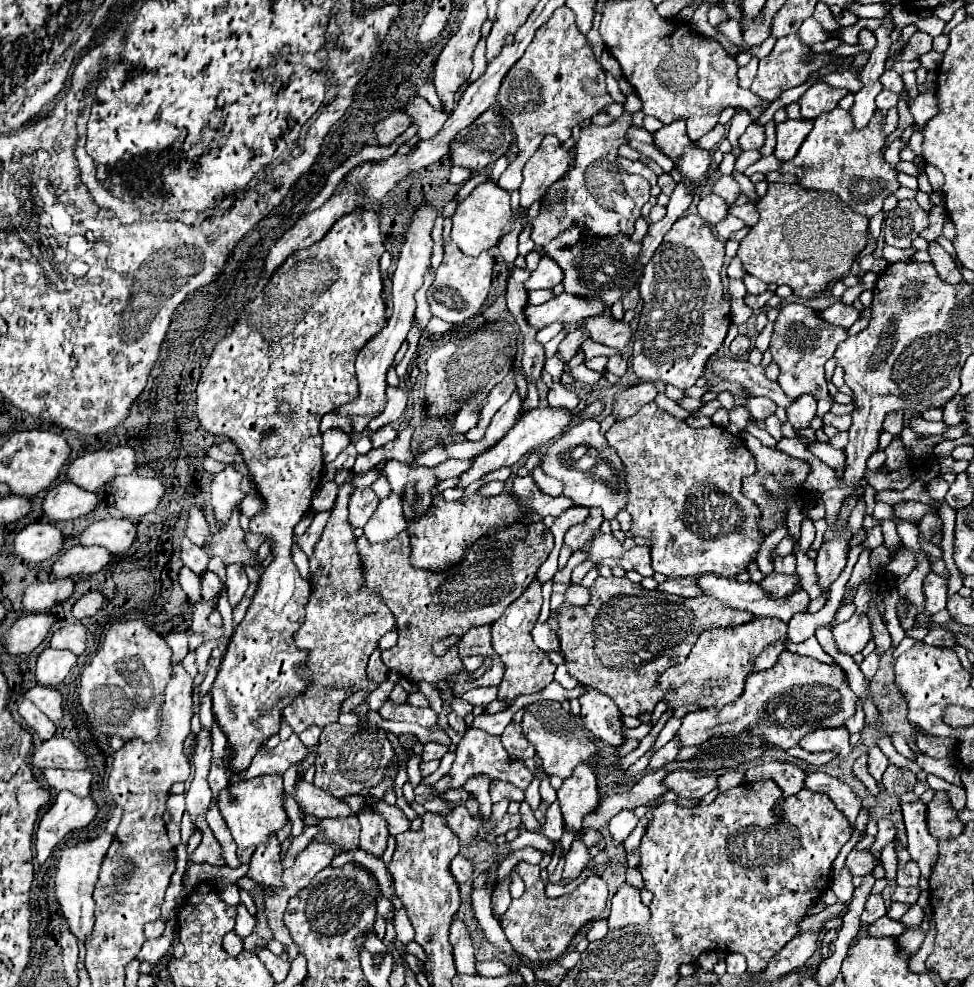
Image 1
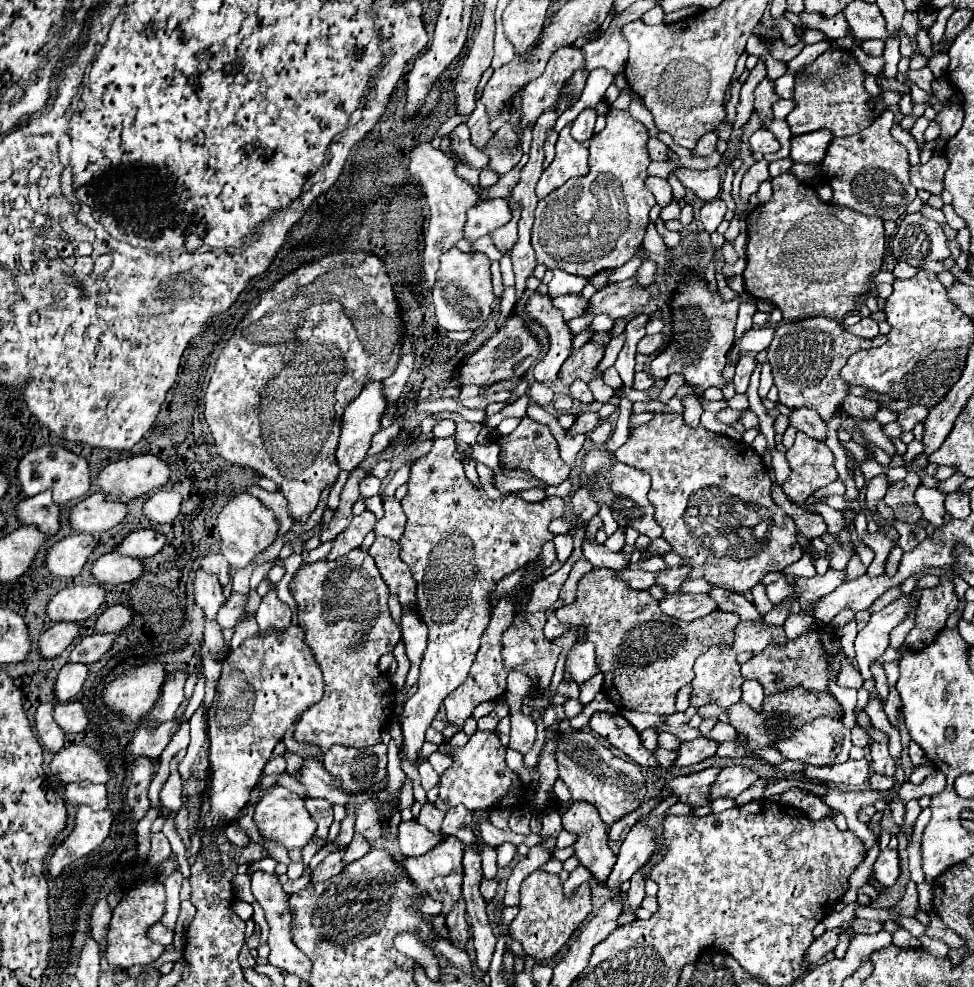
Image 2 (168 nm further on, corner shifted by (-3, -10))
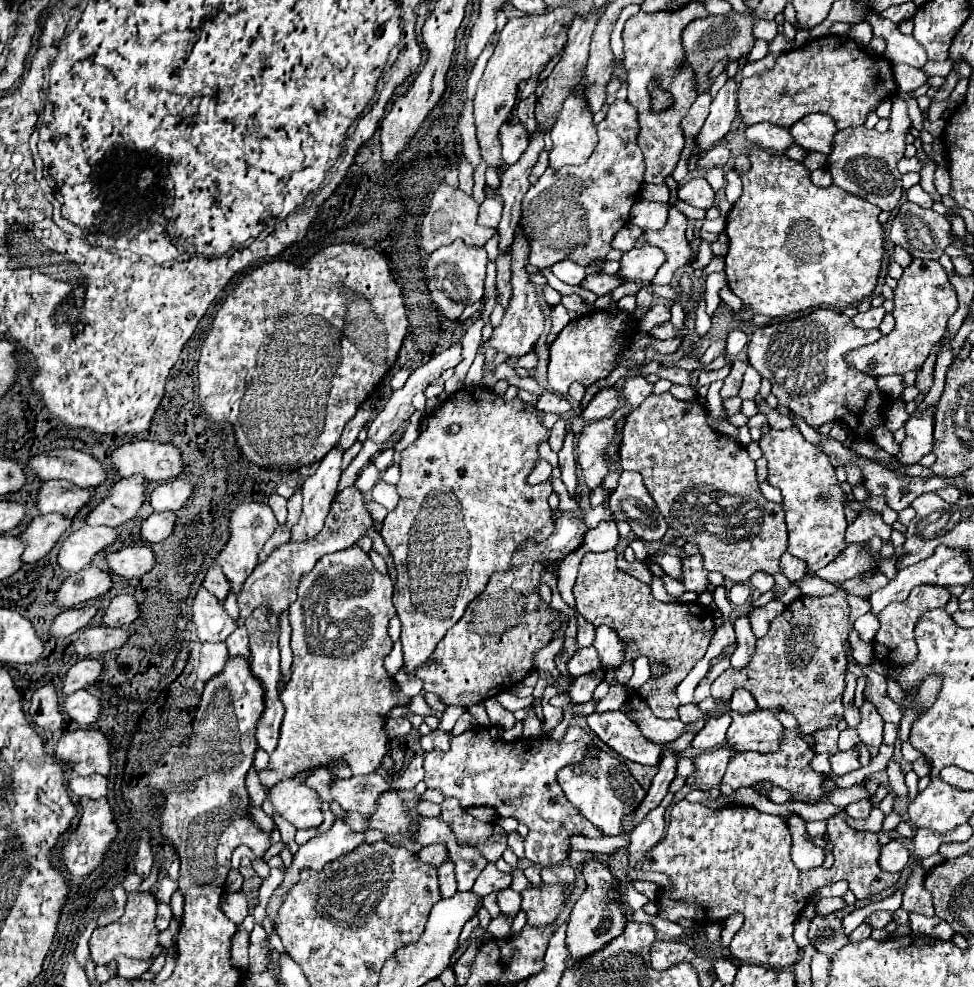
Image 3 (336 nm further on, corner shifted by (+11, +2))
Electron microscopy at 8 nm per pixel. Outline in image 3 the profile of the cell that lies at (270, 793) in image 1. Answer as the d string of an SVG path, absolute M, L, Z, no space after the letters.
M282 780L272 786L270 800L274 810L282 814L296 828L316 828L324 822L322 816L322 798L316 790L308 788L300 780Z

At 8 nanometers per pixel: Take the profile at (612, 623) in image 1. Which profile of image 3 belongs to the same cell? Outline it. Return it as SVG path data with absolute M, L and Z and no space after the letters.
M608 550L602 554L588 552L582 558L578 580L574 586L574 598L576 610L586 618L586 622L596 628L606 624L614 628L622 640L630 640L630 644L626 644L628 662L638 656L648 656L650 662L662 662L668 666L666 676L648 680L638 694L646 700L656 718L678 718L680 700L676 698L676 688L696 666L696 662L706 654L706 648L716 630L712 624L712 612L708 608L702 608L700 604L658 602L652 596L650 586L642 584L616 566L616 550Z

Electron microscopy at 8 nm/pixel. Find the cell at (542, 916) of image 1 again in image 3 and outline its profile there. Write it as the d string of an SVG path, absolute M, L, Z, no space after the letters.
M530 886L522 892L522 910L528 916L528 924L532 926L546 926L566 906L566 898L562 894L562 886Z

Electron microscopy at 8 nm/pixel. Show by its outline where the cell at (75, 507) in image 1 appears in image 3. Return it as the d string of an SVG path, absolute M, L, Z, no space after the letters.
M140 474L132 478L122 478L112 486L108 498L104 498L104 502L88 514L86 524L120 526L130 522L138 514L142 502L146 500L146 488L148 480Z

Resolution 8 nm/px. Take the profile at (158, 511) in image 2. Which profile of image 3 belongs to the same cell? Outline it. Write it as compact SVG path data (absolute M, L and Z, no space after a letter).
M176 478L176 480L170 480L170 482L164 482L164 484L156 486L150 494L150 504L152 504L154 510L172 510L172 512L176 512L176 510L184 508L192 490L194 490L192 482Z

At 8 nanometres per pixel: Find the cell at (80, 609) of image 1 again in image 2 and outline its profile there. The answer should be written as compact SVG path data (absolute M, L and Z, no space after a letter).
M114 604L114 606L108 606L98 618L96 618L96 624L94 624L94 630L100 632L100 634L106 634L106 632L120 632L124 626L130 624L130 618L132 618L132 612L120 604Z

